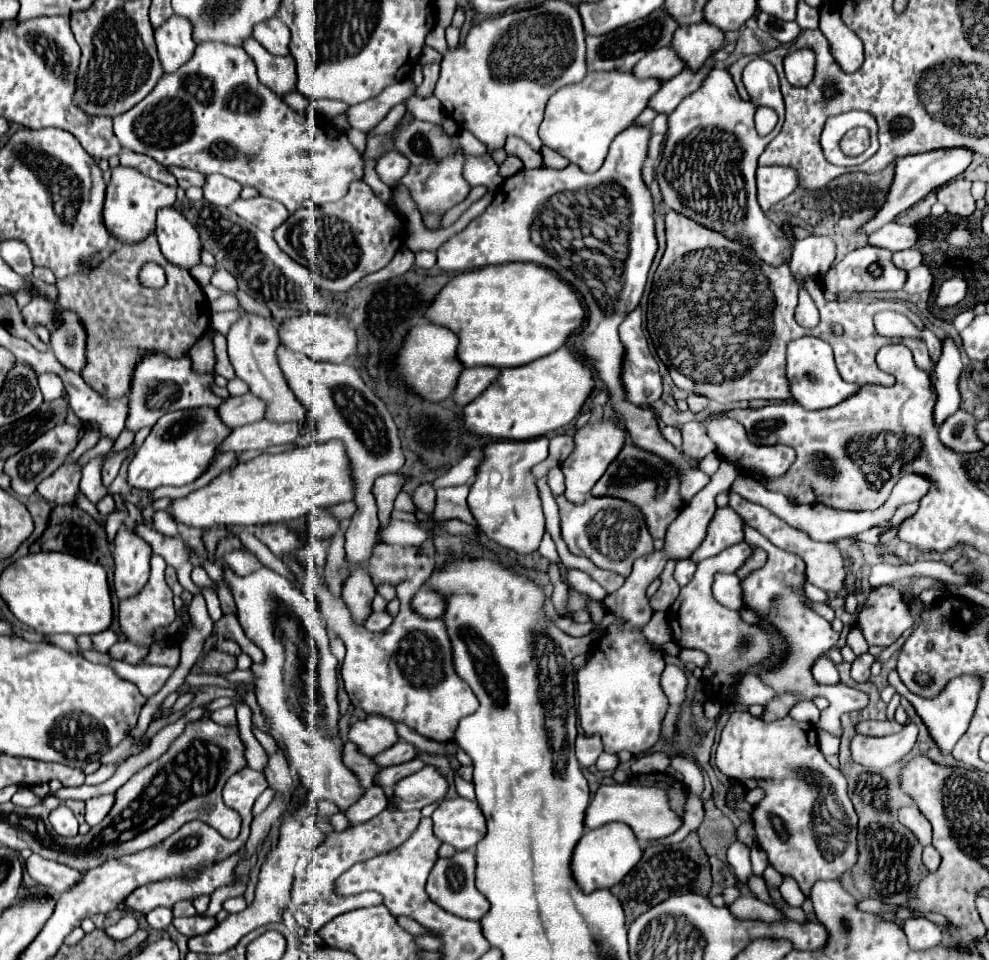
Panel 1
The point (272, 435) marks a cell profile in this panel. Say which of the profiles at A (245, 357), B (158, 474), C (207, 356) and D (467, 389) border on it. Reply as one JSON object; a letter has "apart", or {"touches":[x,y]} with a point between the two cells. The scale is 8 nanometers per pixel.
{"A":{"touches":[284,422]},"B":{"touches":[221,441]},"C":"apart","D":"apart"}

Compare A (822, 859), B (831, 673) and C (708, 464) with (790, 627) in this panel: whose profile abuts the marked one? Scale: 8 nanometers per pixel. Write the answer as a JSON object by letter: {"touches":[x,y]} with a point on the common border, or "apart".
{"A":{"touches":[774,720]},"B":{"touches":[814,676]},"C":"apart"}

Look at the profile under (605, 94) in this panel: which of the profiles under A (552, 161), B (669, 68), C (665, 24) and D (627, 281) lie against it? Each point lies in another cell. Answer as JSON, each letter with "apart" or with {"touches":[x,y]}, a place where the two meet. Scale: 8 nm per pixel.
{"A":{"touches":[557,154]},"B":{"touches":[644,79]},"C":{"touches":[609,71]},"D":{"touches":[604,158]}}

